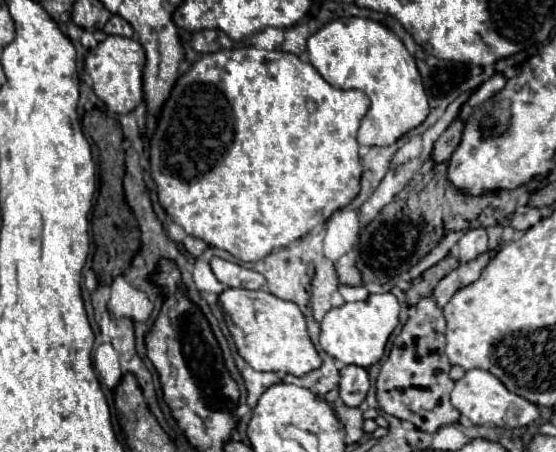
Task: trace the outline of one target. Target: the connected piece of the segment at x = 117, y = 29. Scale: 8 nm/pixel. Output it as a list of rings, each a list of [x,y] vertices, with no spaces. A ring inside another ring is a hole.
[[[113,16],[113,18],[105,24],[103,32],[109,34],[109,36],[129,36],[129,38],[133,38],[133,34],[135,34],[133,28],[131,28],[131,24],[125,22],[121,16]]]

